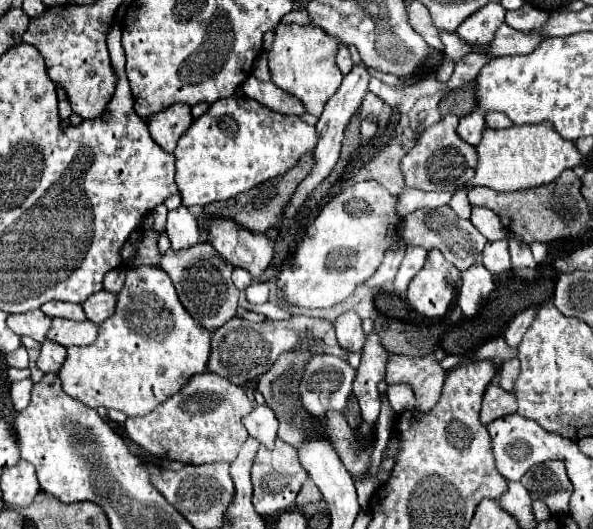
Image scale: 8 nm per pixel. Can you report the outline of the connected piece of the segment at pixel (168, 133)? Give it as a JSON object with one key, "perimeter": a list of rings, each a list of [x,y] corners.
{"perimeter":[[[169,105],[169,109],[161,109],[161,113],[153,113],[149,117],[149,133],[153,141],[167,153],[173,153],[177,139],[191,127],[193,115],[189,105]]]}

